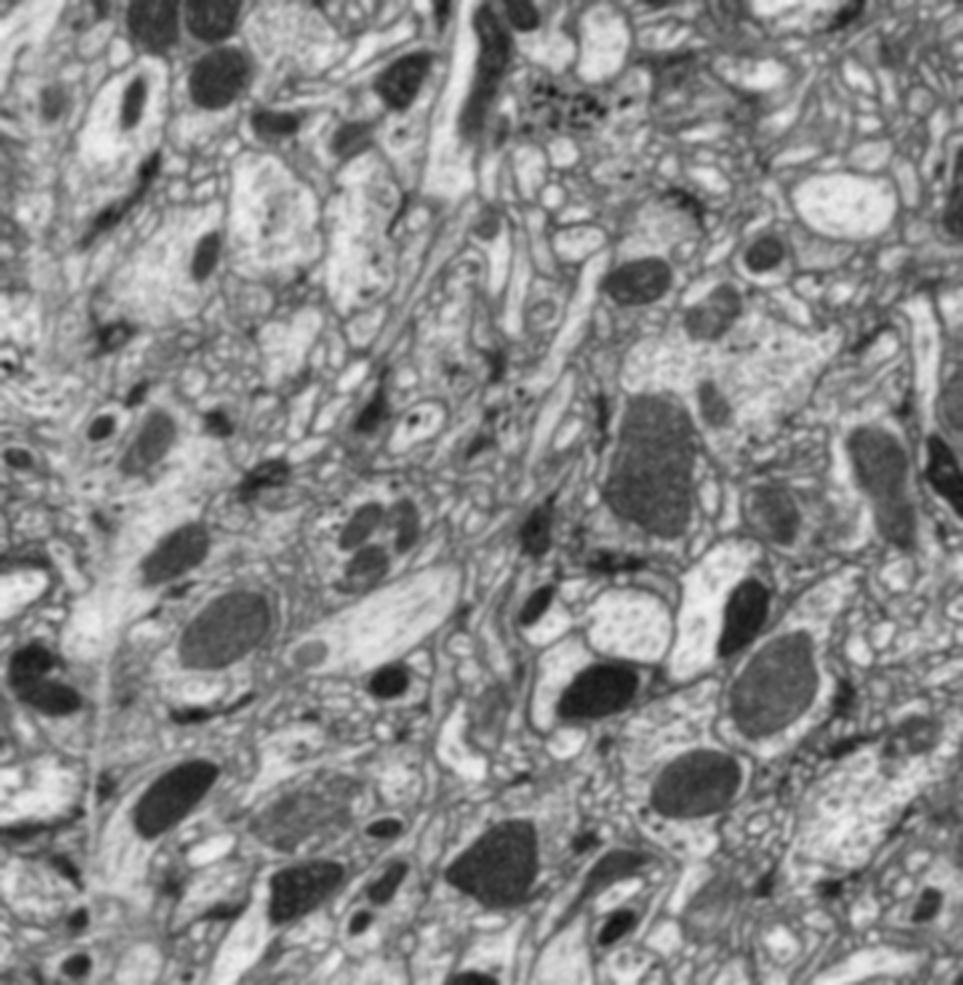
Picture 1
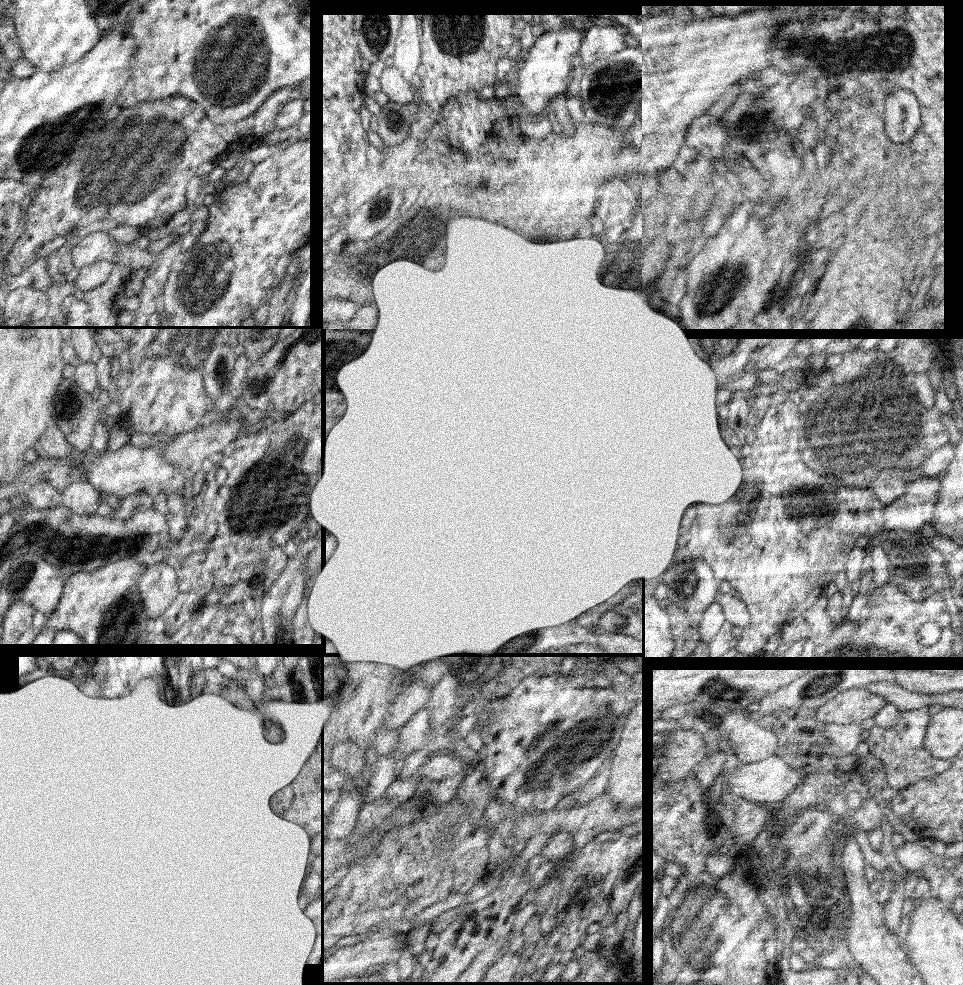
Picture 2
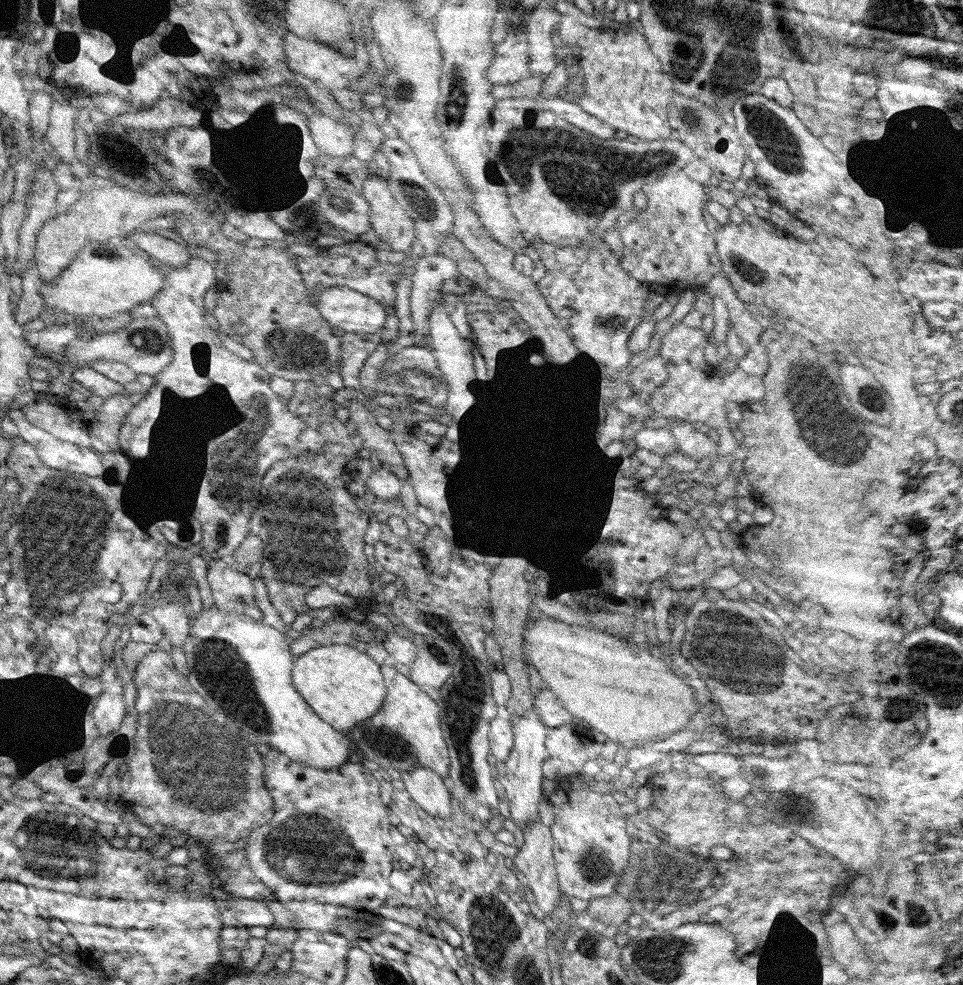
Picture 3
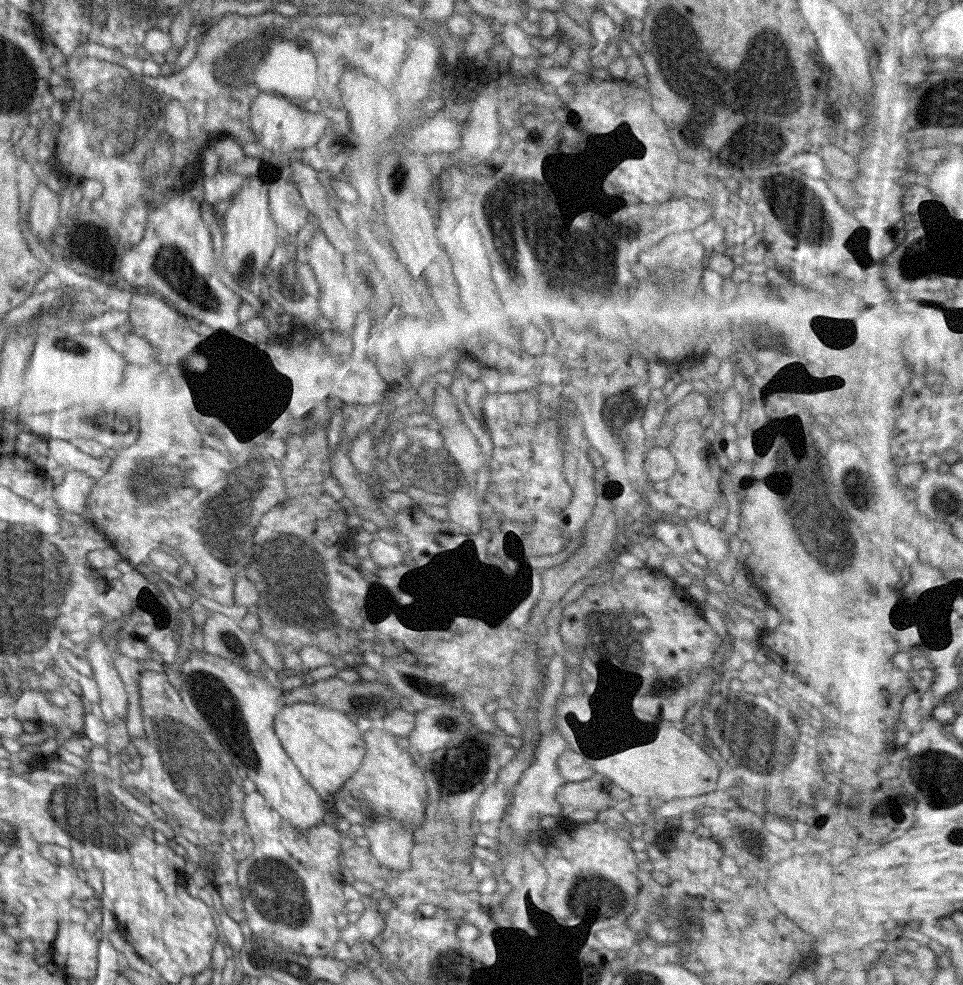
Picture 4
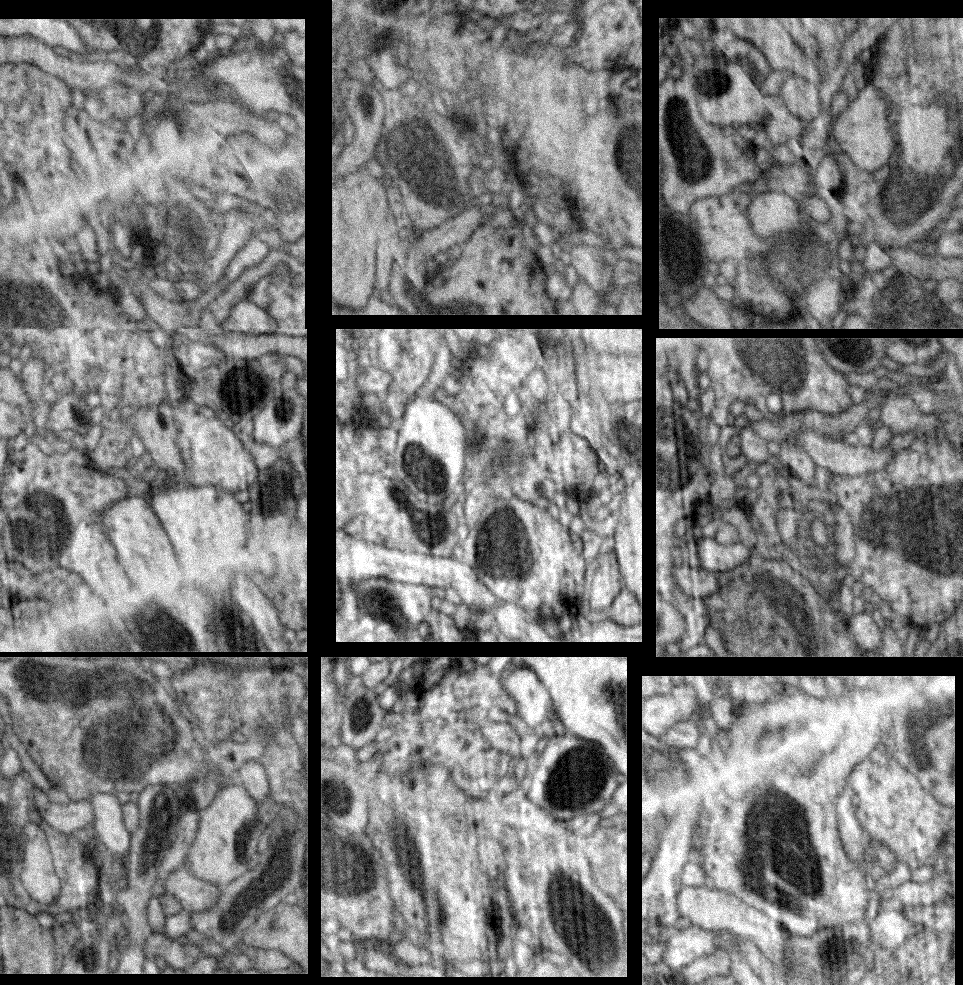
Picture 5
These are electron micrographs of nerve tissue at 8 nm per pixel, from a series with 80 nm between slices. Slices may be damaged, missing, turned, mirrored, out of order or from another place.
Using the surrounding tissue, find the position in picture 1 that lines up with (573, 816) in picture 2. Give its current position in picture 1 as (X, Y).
(443, 536)

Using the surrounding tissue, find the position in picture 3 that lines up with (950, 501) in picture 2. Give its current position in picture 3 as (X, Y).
(226, 618)

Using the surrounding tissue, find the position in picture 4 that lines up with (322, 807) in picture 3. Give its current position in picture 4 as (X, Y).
(286, 853)

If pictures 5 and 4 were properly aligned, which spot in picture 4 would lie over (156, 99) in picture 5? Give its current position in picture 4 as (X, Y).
(546, 551)

